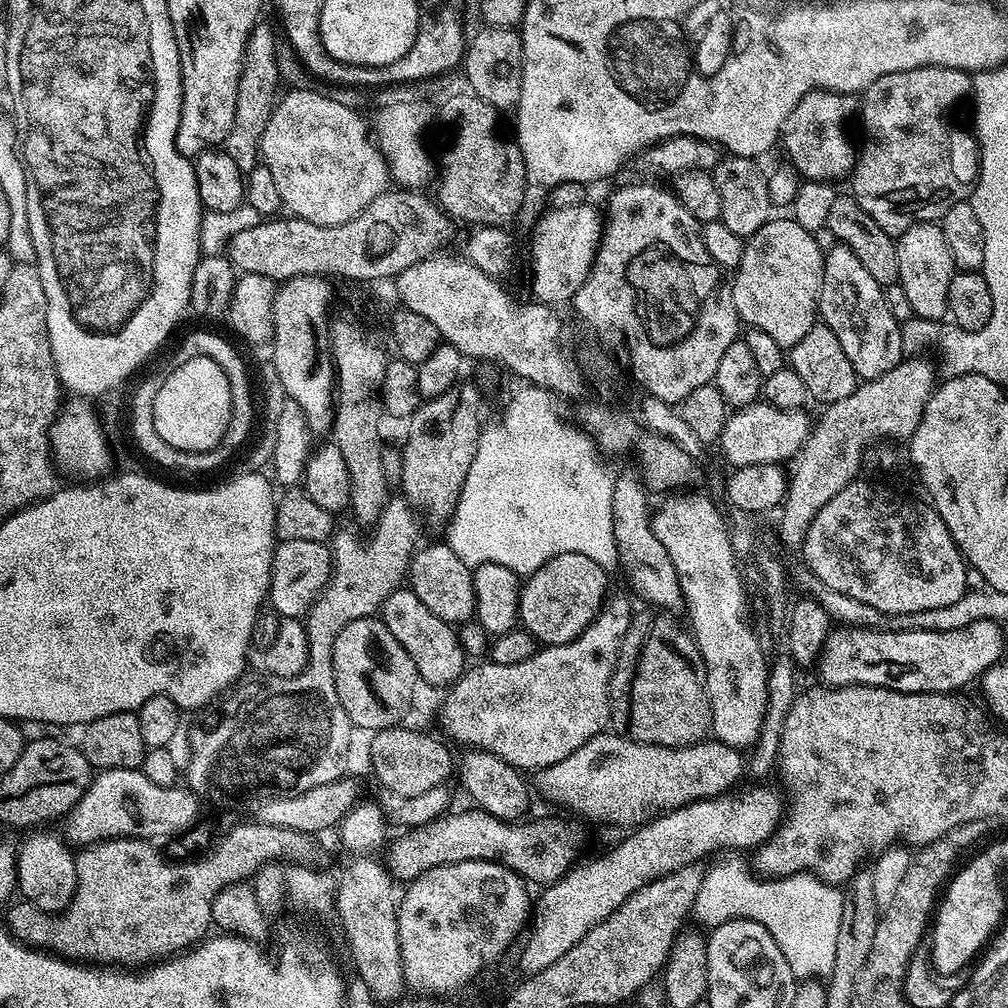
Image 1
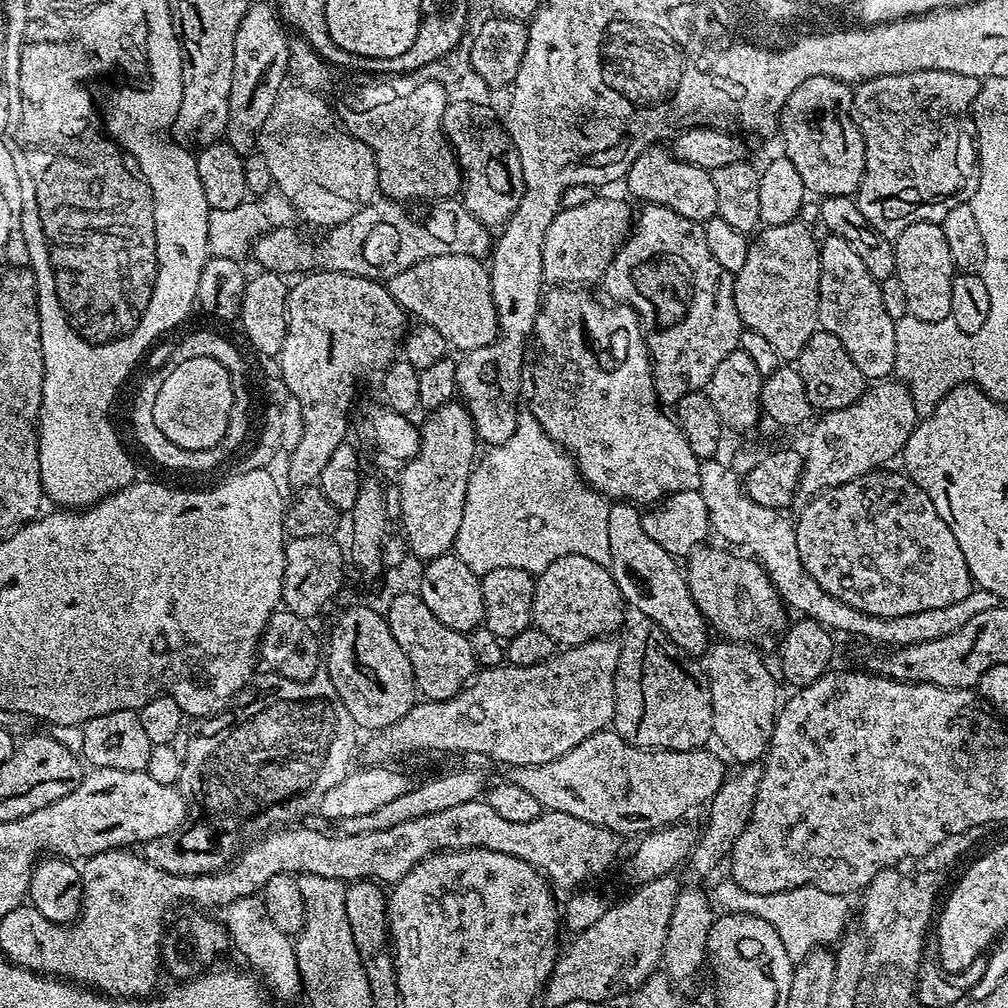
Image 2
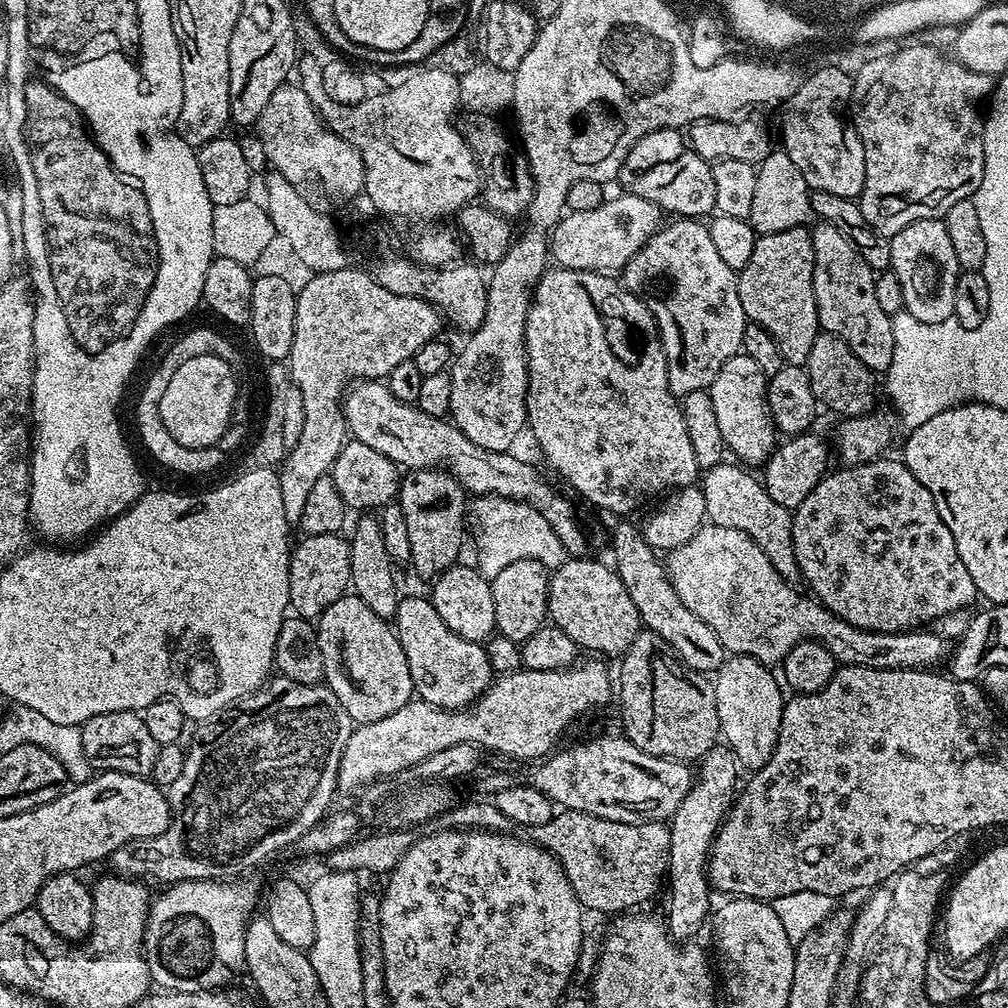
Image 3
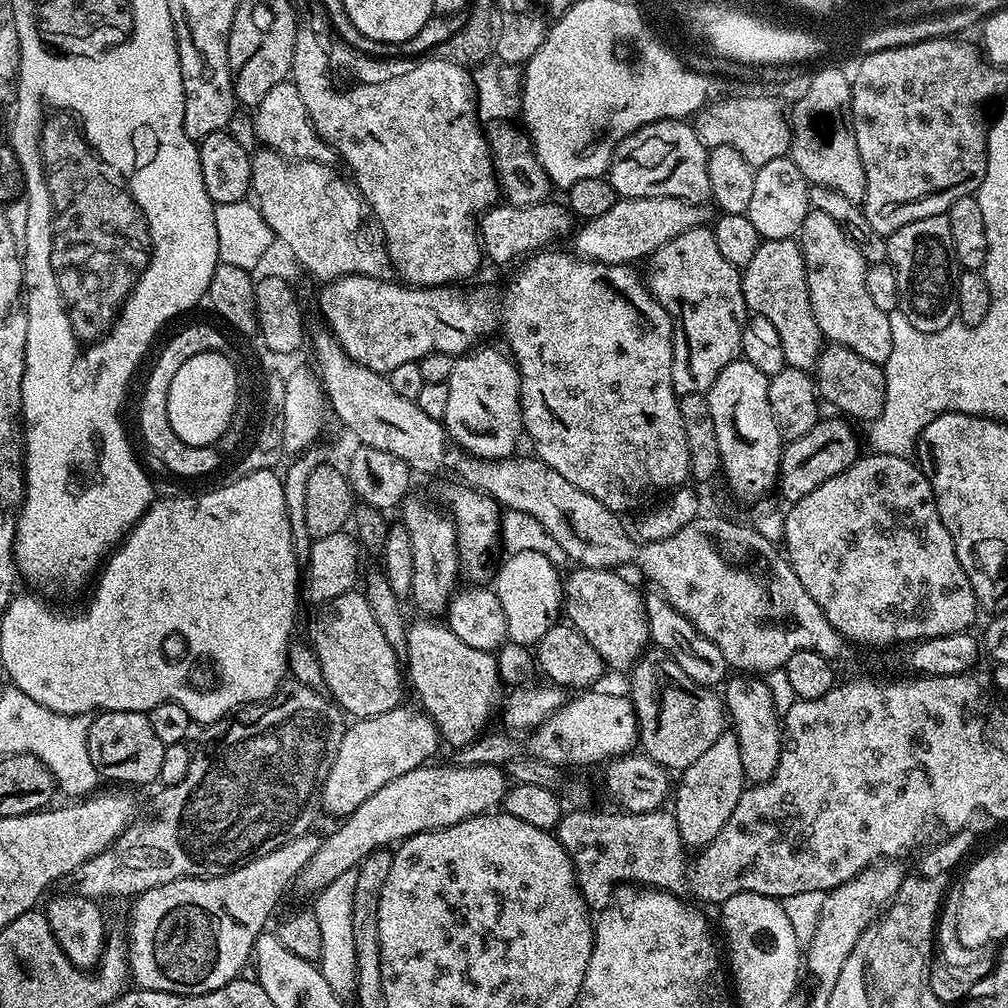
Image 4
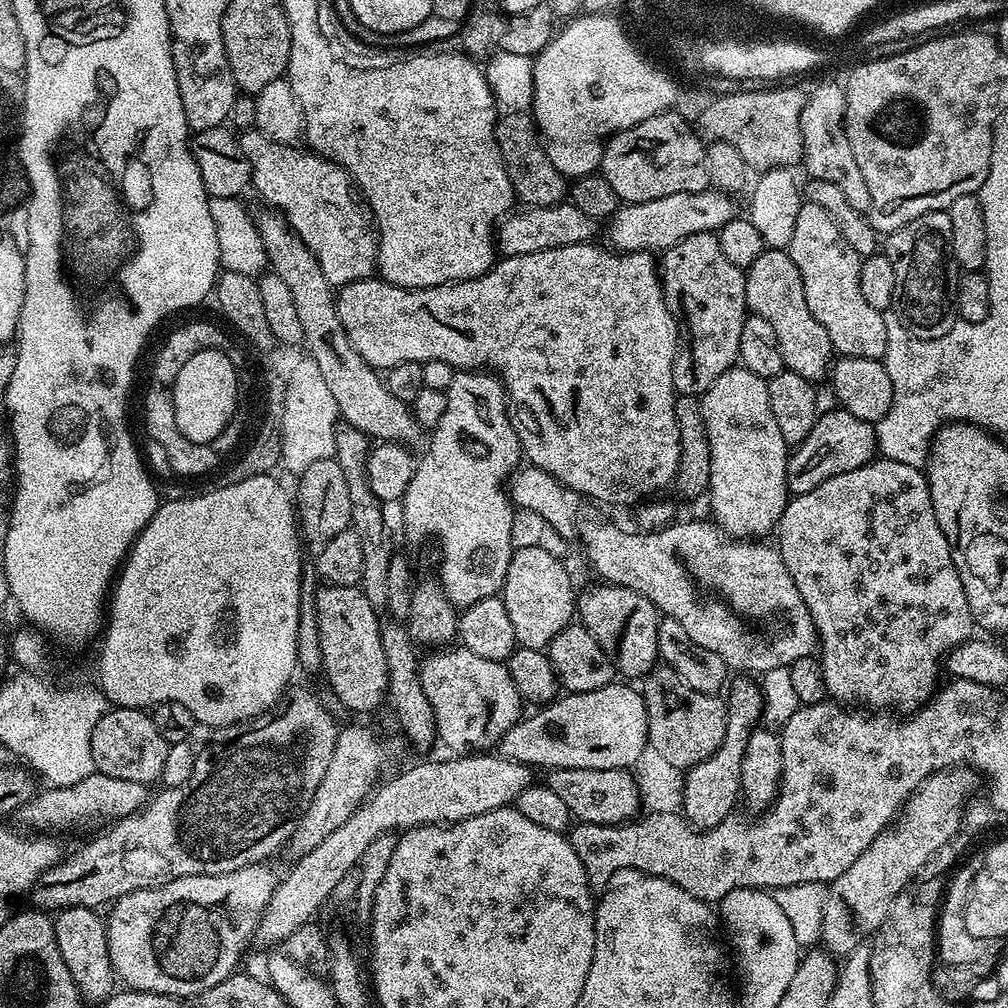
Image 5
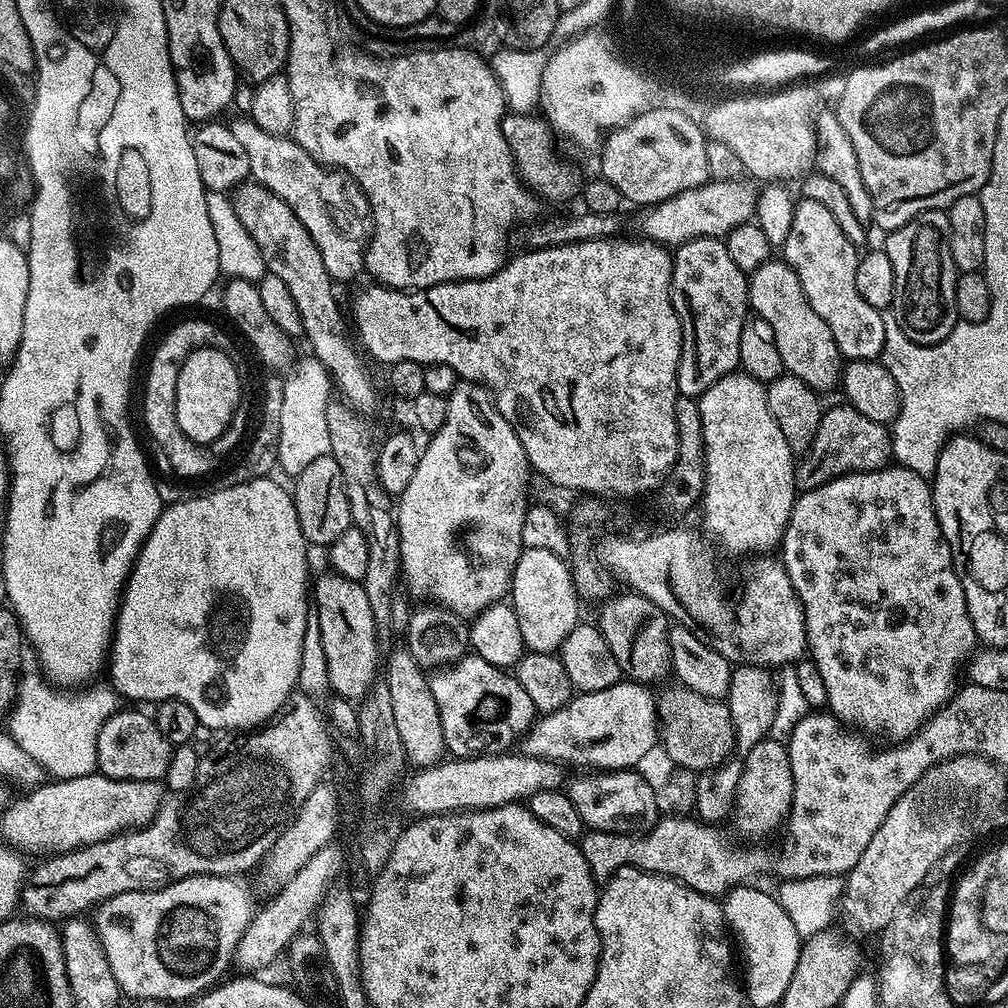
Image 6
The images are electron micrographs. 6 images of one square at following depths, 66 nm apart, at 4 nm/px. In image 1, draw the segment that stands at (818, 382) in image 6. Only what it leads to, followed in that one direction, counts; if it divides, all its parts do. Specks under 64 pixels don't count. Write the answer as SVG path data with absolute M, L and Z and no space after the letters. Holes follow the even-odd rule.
M769 218L754 235L747 237L742 262L731 277L734 306L748 328L770 334L778 346L790 350L818 322L820 287L824 273L825 249L813 233L791 218Z

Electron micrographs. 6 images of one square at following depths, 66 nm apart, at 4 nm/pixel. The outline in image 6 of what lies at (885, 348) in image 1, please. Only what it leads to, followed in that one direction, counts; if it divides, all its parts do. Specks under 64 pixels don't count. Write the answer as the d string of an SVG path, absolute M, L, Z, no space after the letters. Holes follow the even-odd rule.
M797 199L782 251L784 263L792 267L794 274L798 274L798 282L802 282L806 302L810 302L822 322L830 326L830 334L834 334L834 342L838 342L838 350L845 361L877 359L883 353L886 342L881 309L869 306L862 299L862 294L858 294L854 278L861 253L857 245L842 234L842 226L838 226L834 214L830 214L830 210L819 202Z

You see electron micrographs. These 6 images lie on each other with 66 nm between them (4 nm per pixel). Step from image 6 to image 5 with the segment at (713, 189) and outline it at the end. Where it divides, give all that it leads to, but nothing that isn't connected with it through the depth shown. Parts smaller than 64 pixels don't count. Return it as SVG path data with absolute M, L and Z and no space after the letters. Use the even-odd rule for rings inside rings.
M705 190L666 194L666 198L654 198L641 204L625 203L607 221L607 243L618 252L660 254L695 232L719 233L720 228L737 215L736 204L731 198L724 190Z

